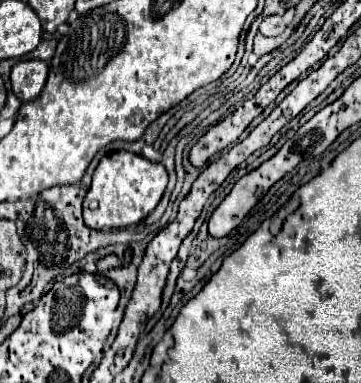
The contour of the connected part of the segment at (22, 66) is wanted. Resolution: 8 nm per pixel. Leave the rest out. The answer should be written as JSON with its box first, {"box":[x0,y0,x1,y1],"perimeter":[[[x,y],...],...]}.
{"box":[11,60,47,102],"perimeter":[[[23,60],[17,62],[11,70],[11,86],[13,86],[13,94],[21,100],[21,102],[29,102],[35,100],[47,80],[47,62],[43,60]]]}

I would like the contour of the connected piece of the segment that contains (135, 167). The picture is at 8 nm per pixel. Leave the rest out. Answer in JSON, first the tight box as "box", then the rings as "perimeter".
{"box":[83,150,167,230],"perimeter":[[[117,150],[109,152],[101,158],[93,184],[83,202],[83,220],[91,230],[111,230],[125,228],[147,218],[149,212],[155,210],[167,186],[167,172],[163,164],[155,164],[145,160],[139,154]]]}

